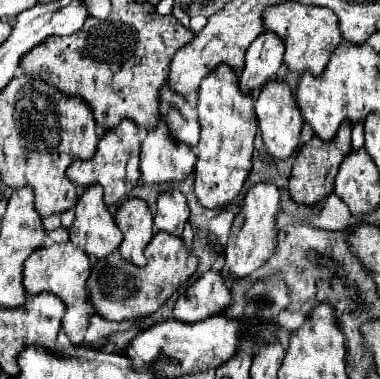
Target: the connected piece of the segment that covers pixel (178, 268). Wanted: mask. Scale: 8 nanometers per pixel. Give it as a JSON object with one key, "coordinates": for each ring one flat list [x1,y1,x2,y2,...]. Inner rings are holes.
{"coordinates":[[157,232,153,236,149,242,147,258,149,264,145,268,135,268,131,262,123,260,119,252,93,264,87,284,91,290,89,300,97,314,113,322,151,316,181,284,185,284,197,272,199,266,197,254,189,250,179,236,169,236,167,232]]}

